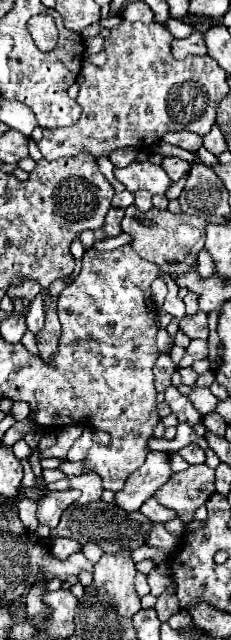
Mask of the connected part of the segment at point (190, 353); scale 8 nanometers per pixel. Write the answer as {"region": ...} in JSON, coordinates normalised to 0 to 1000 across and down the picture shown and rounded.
{"region":[[[831,531],[823,541],[805,544],[797,559],[788,559],[779,569],[762,572],[762,578],[805,575],[805,572],[831,572],[840,563],[866,563],[866,559],[892,559],[892,556],[900,556],[900,534],[892,534],[892,531]]]}

